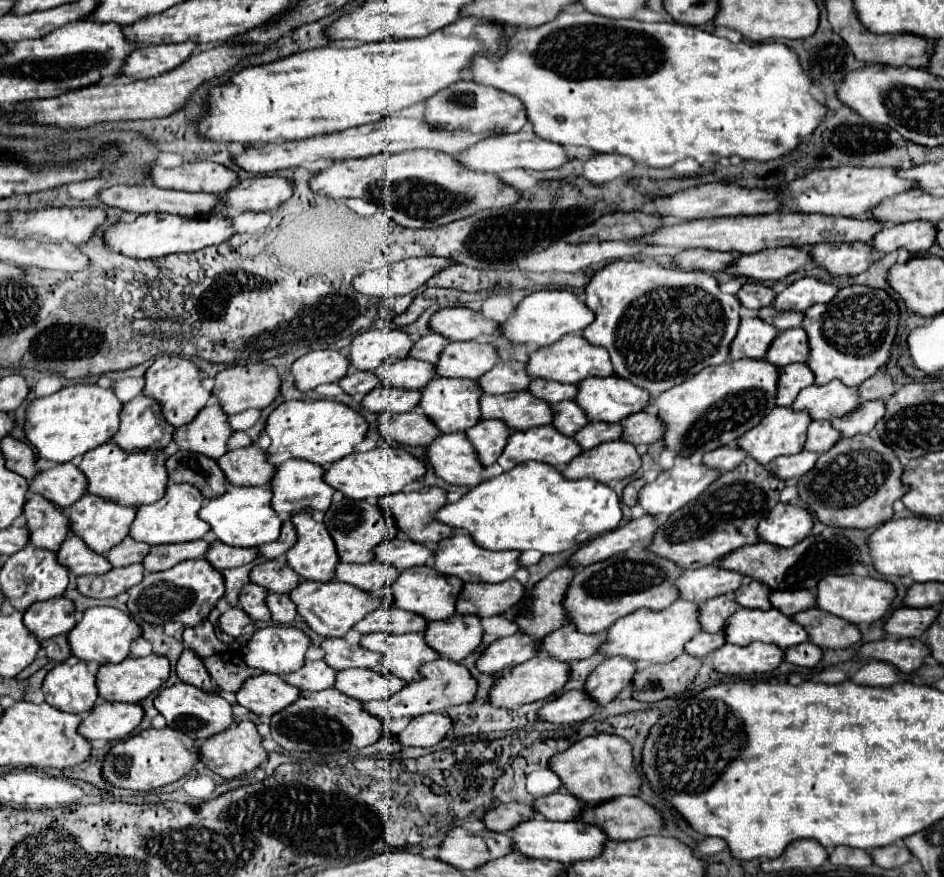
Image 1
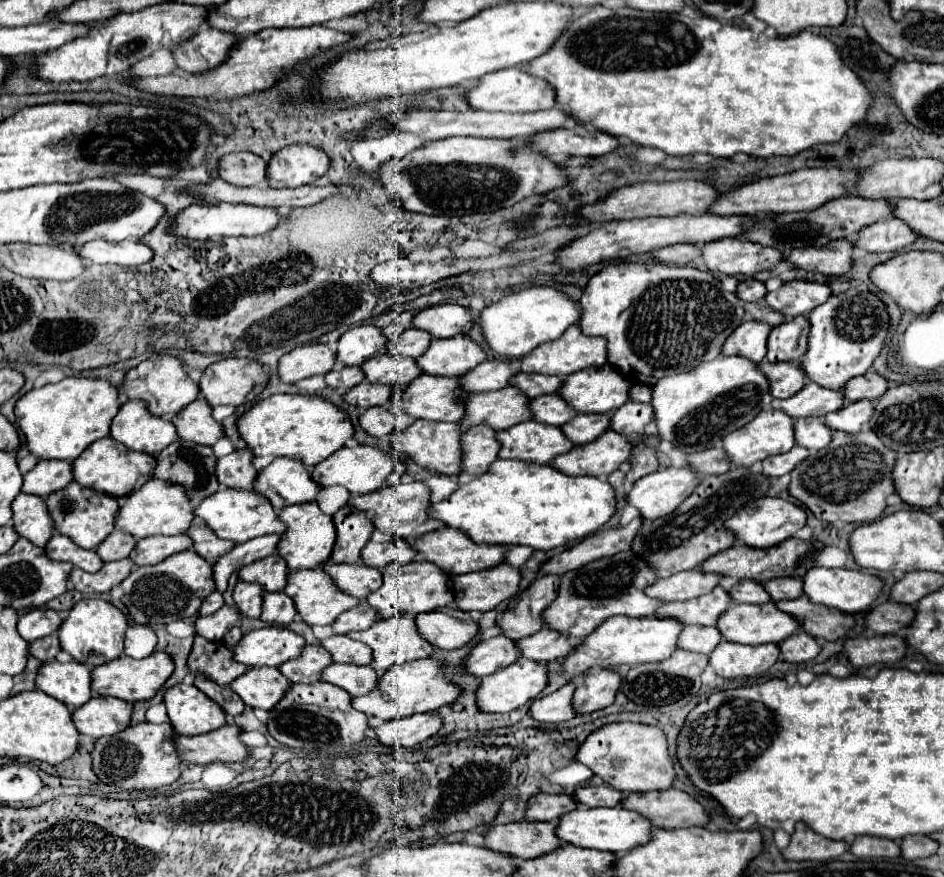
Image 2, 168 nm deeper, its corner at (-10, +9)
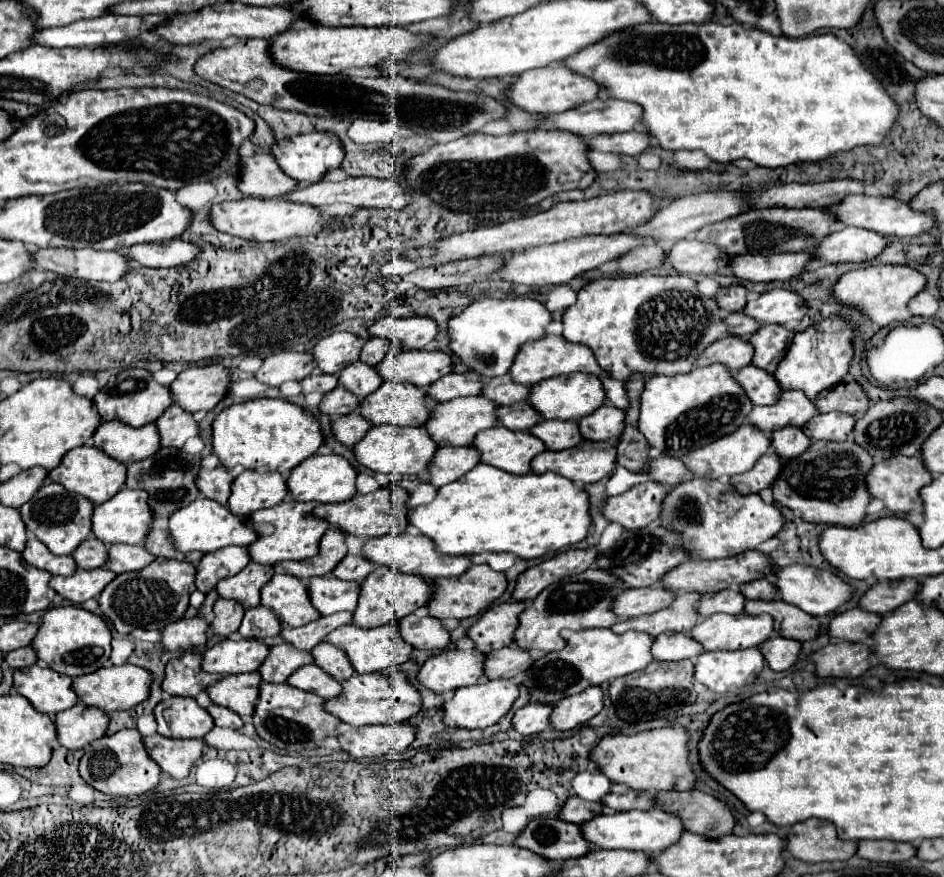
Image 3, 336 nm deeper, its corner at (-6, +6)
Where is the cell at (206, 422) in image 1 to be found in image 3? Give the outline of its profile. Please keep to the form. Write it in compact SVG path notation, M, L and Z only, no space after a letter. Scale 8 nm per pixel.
M172 404L162 414L162 418L156 420L156 426L160 430L164 448L182 448L188 438L200 436L198 422L192 418L190 412L186 412L178 404Z

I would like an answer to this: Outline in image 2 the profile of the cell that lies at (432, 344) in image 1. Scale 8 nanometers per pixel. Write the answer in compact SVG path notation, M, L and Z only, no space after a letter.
M404 329L388 339L388 353L404 355L404 357L420 357L432 337L420 329Z

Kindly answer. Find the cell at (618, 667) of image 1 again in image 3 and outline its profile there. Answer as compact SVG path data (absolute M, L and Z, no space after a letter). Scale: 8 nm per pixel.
M588 686L584 694L576 694L572 698L564 698L554 706L552 712L552 728L554 730L574 730L588 720L592 720L604 708L604 694L600 686Z

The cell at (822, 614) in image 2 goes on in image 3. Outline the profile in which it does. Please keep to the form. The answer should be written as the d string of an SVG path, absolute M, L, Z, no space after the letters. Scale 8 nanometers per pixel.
M746 600L744 612L752 616L762 612L772 614L776 622L776 632L784 634L784 638L792 638L798 642L814 640L822 628L822 624L814 616L804 614L798 606L792 606L782 600Z

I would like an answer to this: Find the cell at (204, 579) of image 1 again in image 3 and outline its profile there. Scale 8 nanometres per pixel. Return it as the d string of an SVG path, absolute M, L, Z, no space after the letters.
M156 558L150 566L138 572L124 572L116 576L100 594L98 602L102 614L112 622L120 634L130 634L134 628L164 628L184 618L188 598L196 590L196 566L170 558Z

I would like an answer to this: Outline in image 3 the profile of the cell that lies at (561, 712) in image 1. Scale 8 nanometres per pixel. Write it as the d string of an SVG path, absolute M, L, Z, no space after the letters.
M526 704L512 718L514 730L520 732L522 736L534 736L540 734L542 730L548 730L552 710L554 710L552 704Z

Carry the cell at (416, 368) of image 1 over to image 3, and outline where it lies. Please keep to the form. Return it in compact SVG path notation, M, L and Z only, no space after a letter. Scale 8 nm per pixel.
M354 362L350 366L346 366L340 374L340 384L354 392L360 398L366 398L366 394L372 394L374 390L380 388L380 384L384 382L384 378L376 372L374 366L368 366L364 362Z

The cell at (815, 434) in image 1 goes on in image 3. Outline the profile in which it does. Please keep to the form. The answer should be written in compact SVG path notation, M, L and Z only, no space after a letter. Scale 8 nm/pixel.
M786 426L772 432L772 446L780 458L796 458L804 450L808 450L810 444L812 440L804 434L802 428L796 426Z

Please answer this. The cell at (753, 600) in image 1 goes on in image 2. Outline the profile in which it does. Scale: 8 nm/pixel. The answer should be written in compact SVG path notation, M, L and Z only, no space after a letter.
M750 579L738 581L732 587L732 599L734 603L768 603L770 601L764 587L758 581L750 581Z

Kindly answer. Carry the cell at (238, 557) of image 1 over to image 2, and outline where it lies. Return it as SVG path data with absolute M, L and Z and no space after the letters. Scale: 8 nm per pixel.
M194 519L194 521L192 521L192 525L188 527L186 535L192 539L194 551L196 551L202 559L206 559L208 563L216 563L216 559L218 559L220 555L224 555L226 551L230 551L230 549L234 547L234 543L228 543L228 541L224 541L224 539L218 539L218 537L204 525L204 521L200 521L200 519Z

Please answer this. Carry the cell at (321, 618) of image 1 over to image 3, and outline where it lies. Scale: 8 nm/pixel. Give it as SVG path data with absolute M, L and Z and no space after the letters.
M274 574L274 578L262 588L260 604L272 608L284 626L296 628L320 618L308 598L306 584L290 574Z

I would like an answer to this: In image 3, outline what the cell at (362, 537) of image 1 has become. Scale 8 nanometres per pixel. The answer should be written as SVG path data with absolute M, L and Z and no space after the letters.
M328 528L322 542L320 542L320 554L316 558L300 560L300 562L280 562L280 566L300 580L308 580L312 576L326 576L330 574L338 562L348 554L346 548L346 532L340 528Z

